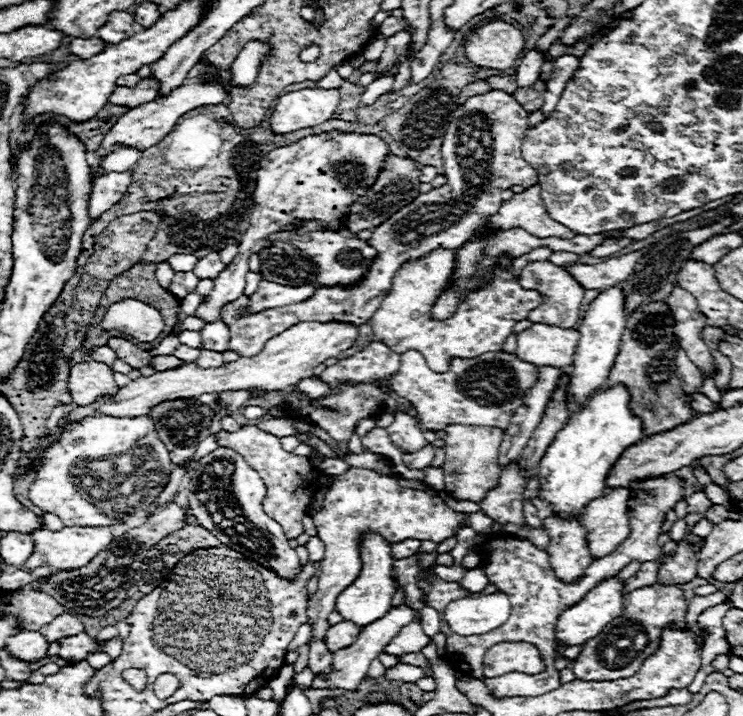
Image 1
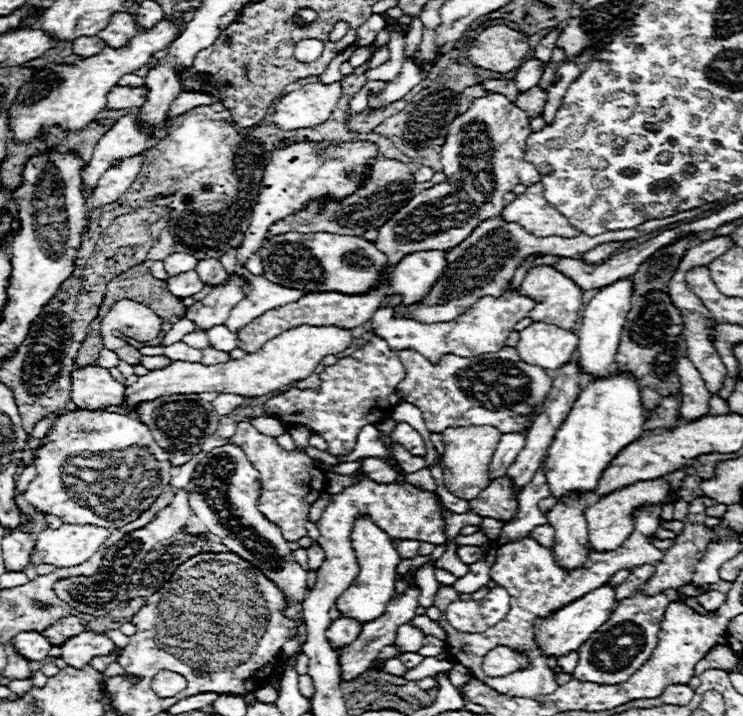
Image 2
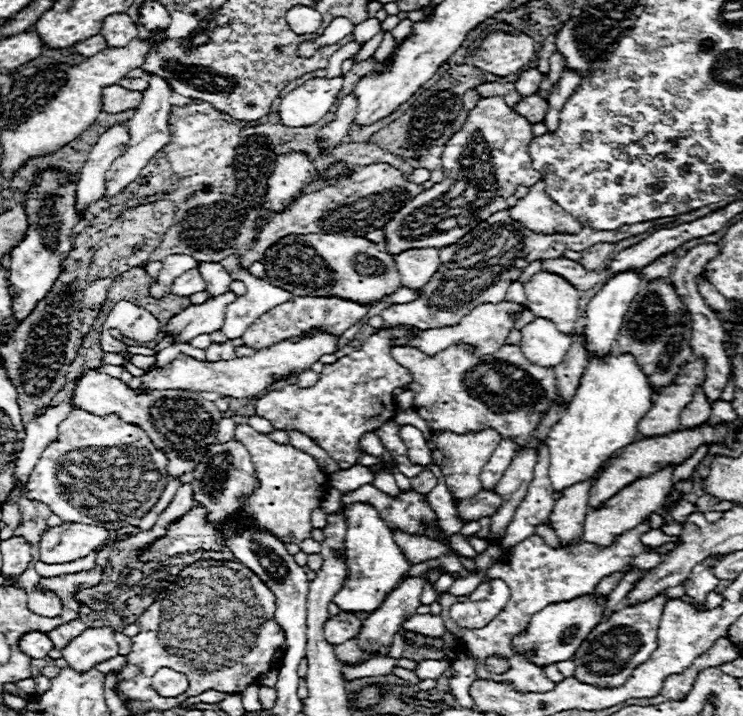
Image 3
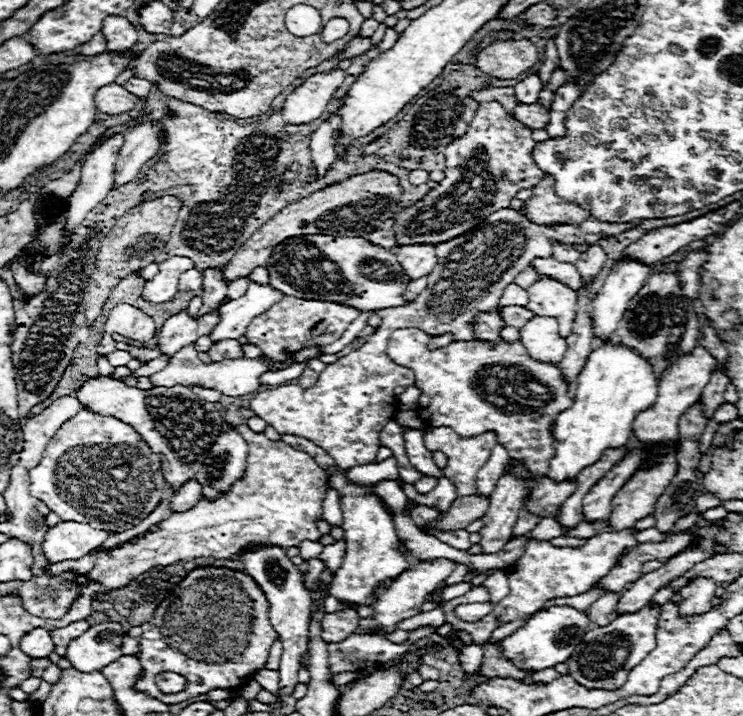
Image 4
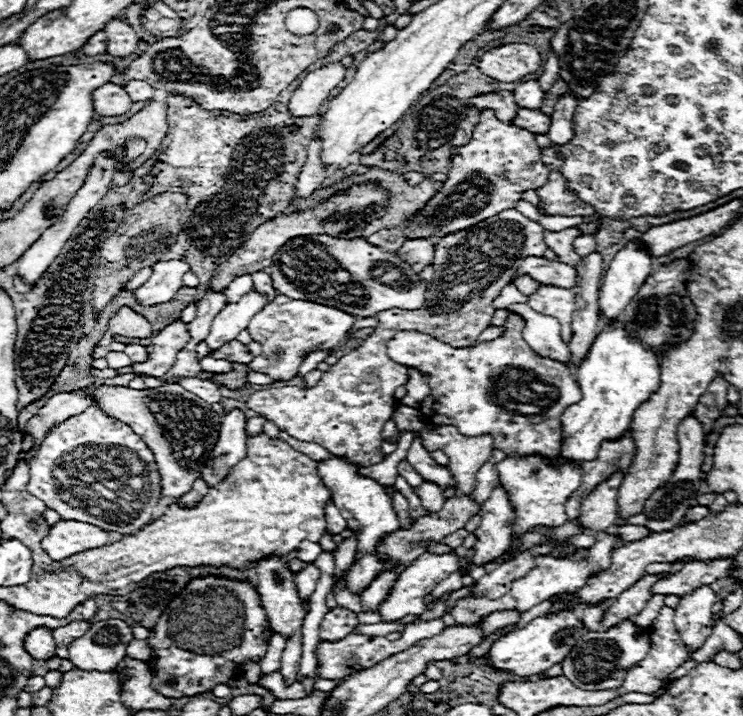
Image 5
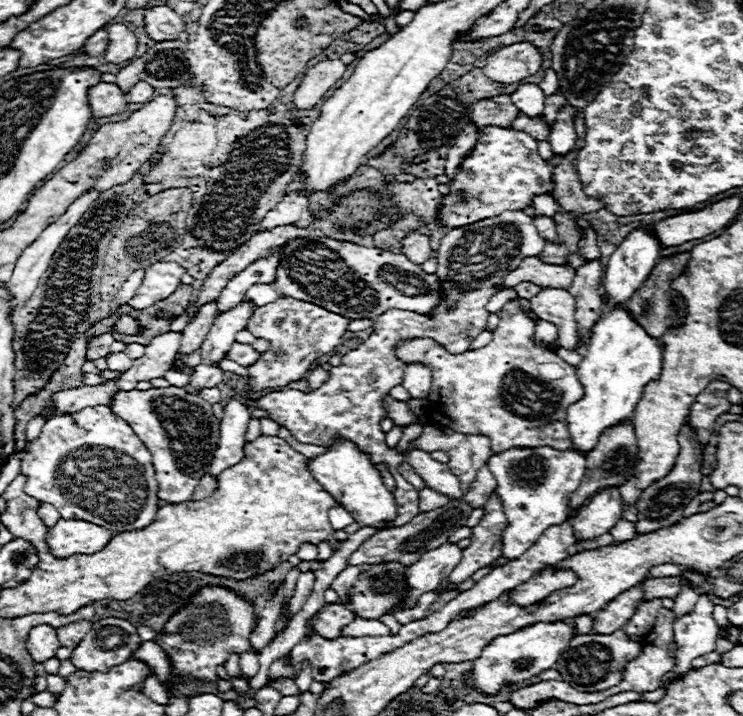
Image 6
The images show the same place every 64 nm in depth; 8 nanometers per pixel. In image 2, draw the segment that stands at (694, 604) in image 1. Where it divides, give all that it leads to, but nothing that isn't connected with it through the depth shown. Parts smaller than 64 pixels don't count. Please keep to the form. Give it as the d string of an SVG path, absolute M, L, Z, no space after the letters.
M710 590L710 592L702 594L702 596L698 596L696 600L698 600L698 604L700 604L702 608L706 608L706 610L716 610L716 608L720 608L720 606L724 604L726 594L716 592L716 590Z

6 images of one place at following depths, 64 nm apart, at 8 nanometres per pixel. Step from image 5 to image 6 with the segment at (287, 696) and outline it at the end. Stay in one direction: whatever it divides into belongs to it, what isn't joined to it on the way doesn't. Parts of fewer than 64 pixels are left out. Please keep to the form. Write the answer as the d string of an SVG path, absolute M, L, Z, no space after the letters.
M278 678L270 683L270 686L278 690L282 696L300 696L296 682L289 678Z

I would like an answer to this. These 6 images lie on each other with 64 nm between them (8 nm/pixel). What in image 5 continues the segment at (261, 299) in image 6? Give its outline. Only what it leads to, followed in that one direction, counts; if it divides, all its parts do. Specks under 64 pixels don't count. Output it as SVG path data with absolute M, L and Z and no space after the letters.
M258 270L254 272L254 288L262 294L268 294L268 298L274 298L276 296L276 290L272 288L272 280L270 280L270 274L264 272L264 270Z

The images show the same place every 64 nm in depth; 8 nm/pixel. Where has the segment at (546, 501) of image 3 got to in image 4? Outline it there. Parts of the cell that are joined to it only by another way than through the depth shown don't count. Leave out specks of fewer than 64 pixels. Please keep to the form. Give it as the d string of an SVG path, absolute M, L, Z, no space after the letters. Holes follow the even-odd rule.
M400 328L392 332L388 342L388 356L400 364L410 368L416 374L416 386L420 388L418 414L430 424L430 428L450 426L460 436L476 436L492 430L498 436L498 442L510 450L512 458L522 458L528 462L528 468L534 475L546 476L550 458L554 456L552 448L552 424L558 412L572 406L572 398L568 394L568 386L562 380L560 370L554 364L542 364L532 360L526 354L524 344L518 342L498 342L494 346L486 342L452 342L438 350L426 348L428 334L416 328ZM524 506L520 510L520 516L518 516L518 522L514 524L514 530L512 530L512 538L518 538L518 536L524 536L528 534L538 522L542 520L542 516L536 516L536 514L530 514Z

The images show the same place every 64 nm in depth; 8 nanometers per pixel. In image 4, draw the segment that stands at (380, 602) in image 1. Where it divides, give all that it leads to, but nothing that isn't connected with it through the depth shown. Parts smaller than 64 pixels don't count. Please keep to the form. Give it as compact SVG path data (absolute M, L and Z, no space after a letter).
M328 470L328 476L330 476L330 486L340 492L340 506L344 512L342 528L346 540L346 556L334 578L334 586L330 594L338 602L346 602L350 606L352 604L372 606L376 602L376 598L372 598L374 590L382 588L386 580L398 578L398 574L408 570L412 564L406 560L406 556L400 550L392 516L386 514L376 494L368 494L370 486L348 484L342 470Z

